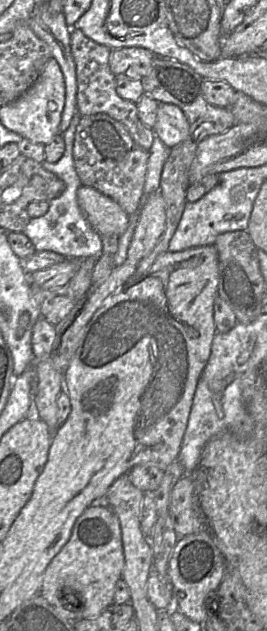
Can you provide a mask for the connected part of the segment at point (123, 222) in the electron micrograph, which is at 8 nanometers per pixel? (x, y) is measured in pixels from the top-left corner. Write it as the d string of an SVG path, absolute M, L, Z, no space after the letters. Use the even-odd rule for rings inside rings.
M81 185L78 205L89 224L100 235L122 235L129 225L129 215L112 198L93 187Z

